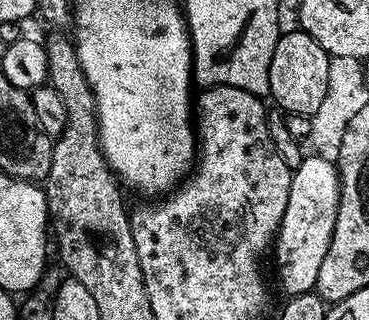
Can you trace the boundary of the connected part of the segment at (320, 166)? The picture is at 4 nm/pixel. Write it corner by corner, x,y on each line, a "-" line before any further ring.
307,155
302,165
293,169
288,206
272,245
272,257
278,263
278,280
287,297
315,291
320,262
324,262
324,254
328,254
328,246
332,242
337,209
338,170
335,161

